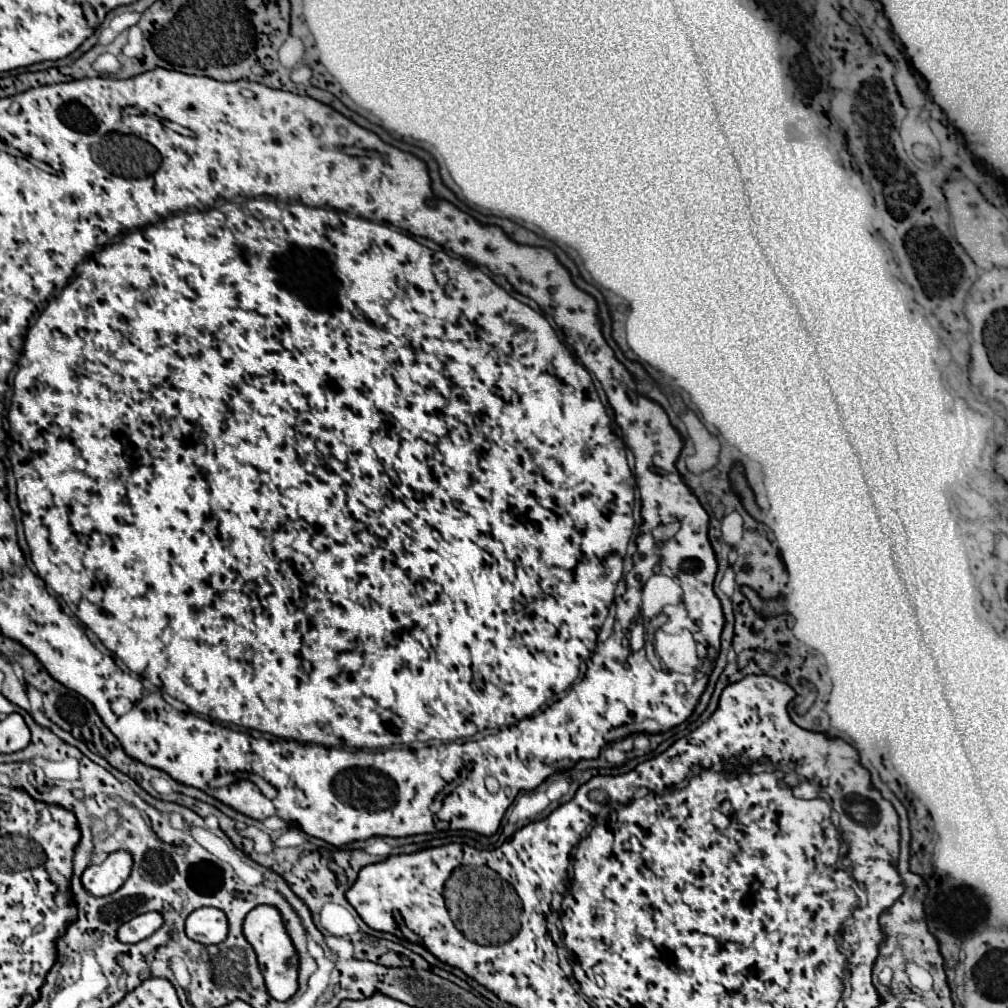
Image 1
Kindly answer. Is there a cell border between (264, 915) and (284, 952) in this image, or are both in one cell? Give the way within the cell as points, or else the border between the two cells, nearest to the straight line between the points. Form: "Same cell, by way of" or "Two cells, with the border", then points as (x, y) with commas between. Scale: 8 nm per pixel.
Same cell, by way of (277, 937)

